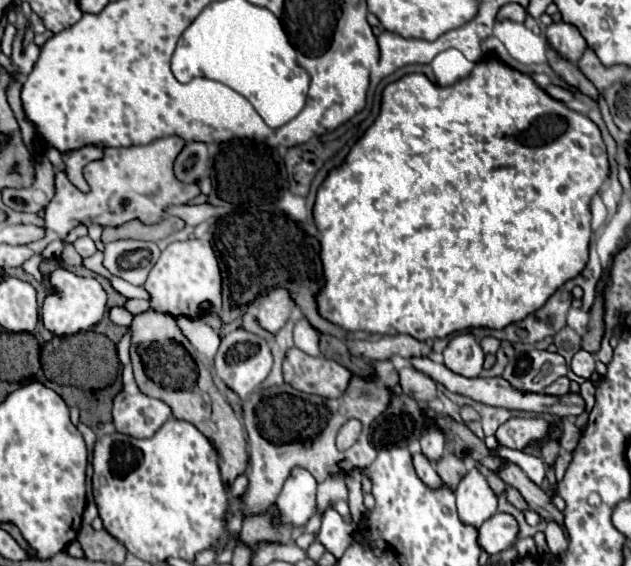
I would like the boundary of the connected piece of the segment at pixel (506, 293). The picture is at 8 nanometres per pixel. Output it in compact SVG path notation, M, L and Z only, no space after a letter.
M490 58L486 62L478 62L474 72L466 78L466 80L460 80L458 84L452 84L452 86L436 86L432 84L424 74L408 74L392 84L388 84L382 92L382 104L380 104L380 114L378 118L374 120L374 124L364 132L364 136L350 148L348 156L344 158L344 162L338 166L338 168L332 168L326 176L326 180L322 182L322 186L318 188L316 192L316 202L314 202L314 224L320 232L320 258L322 258L322 264L324 264L324 288L316 294L316 302L318 302L318 312L320 316L324 316L328 322L340 326L342 330L348 330L348 332L356 332L356 330L362 330L362 332L370 332L370 334L408 334L416 340L430 340L430 338L446 338L448 334L452 332L458 332L458 330L468 330L468 328L506 328L508 324L512 322L518 322L518 320L524 320L528 314L536 312L566 280L578 276L586 262L588 262L588 242L590 242L590 236L592 236L592 230L590 230L590 200L592 196L600 190L602 182L608 178L608 156L606 156L606 146L602 142L602 136L600 136L600 130L598 126L586 118L584 114L578 114L570 108L566 108L562 102L550 98L542 88L538 88L534 84L534 80L514 68L508 68L506 64Z

